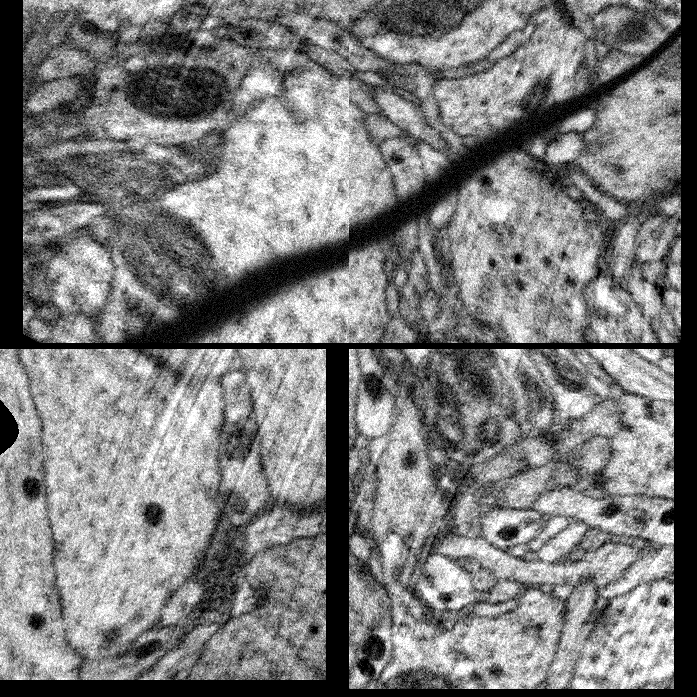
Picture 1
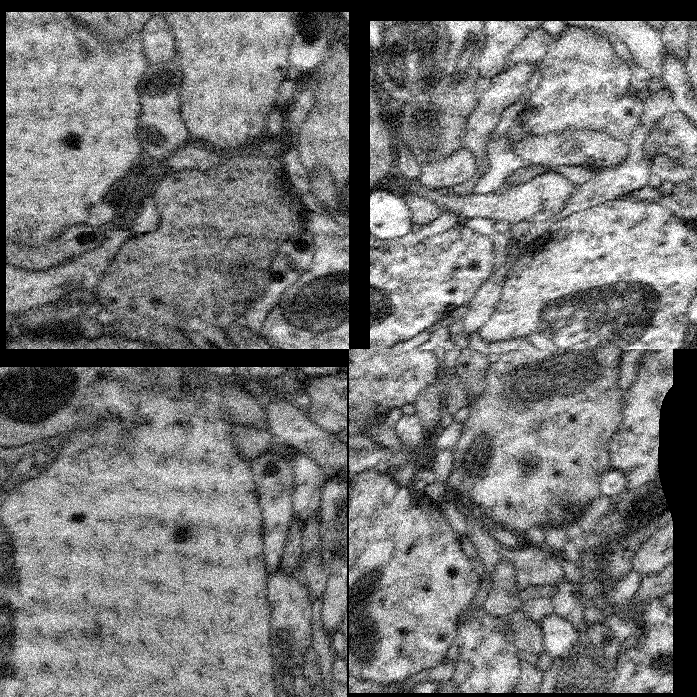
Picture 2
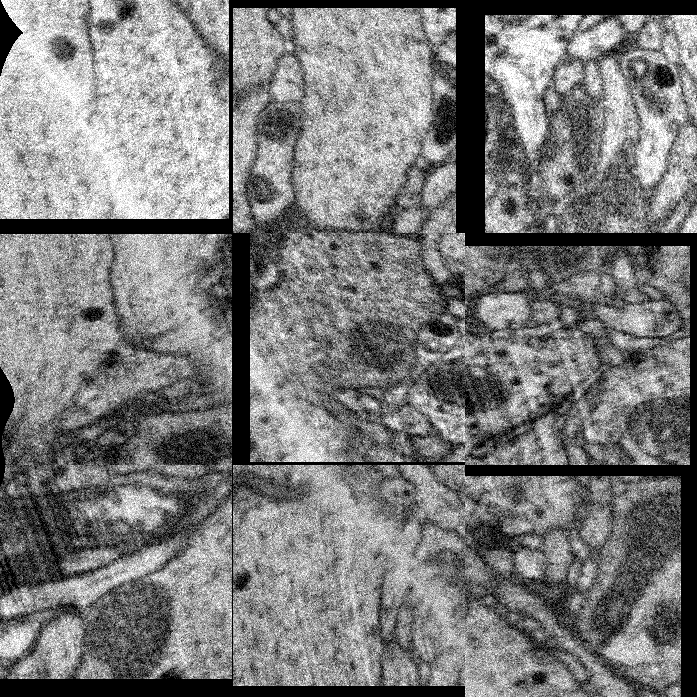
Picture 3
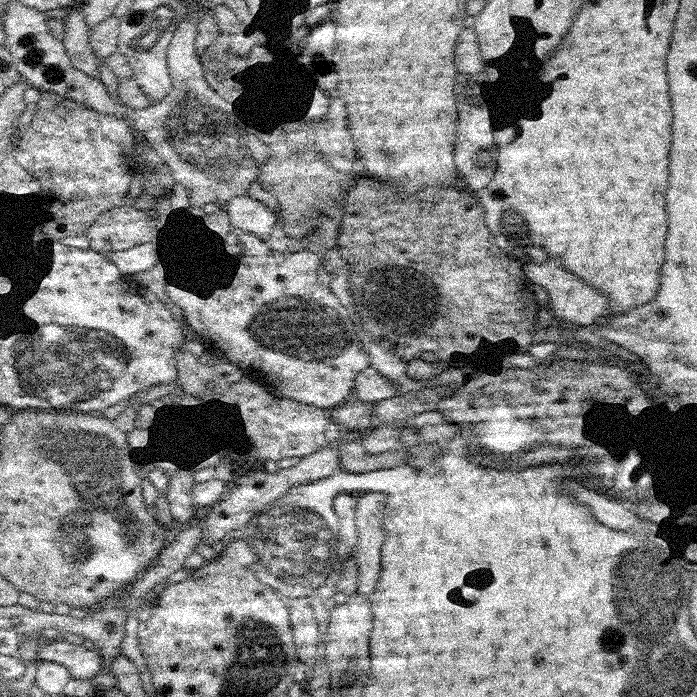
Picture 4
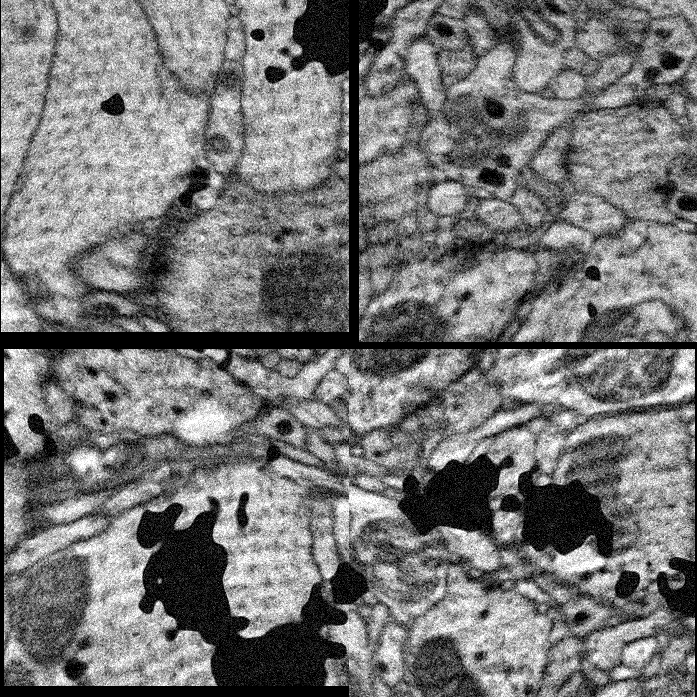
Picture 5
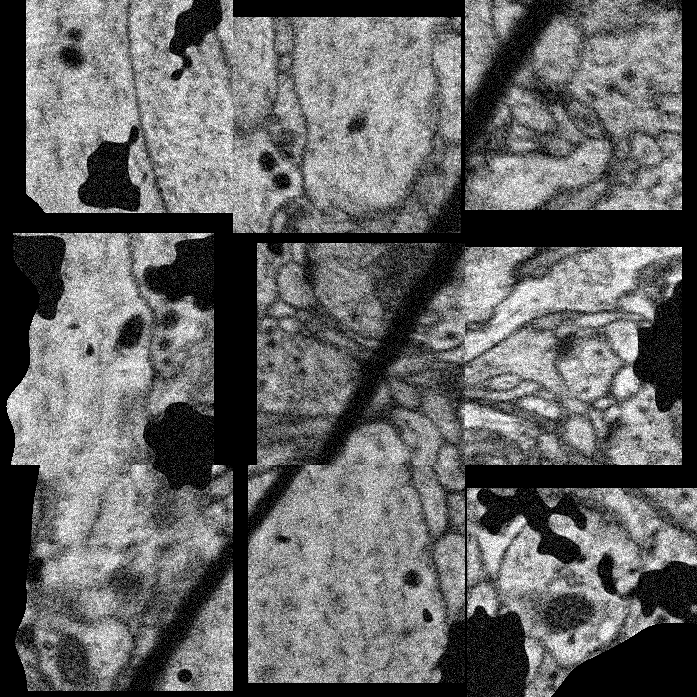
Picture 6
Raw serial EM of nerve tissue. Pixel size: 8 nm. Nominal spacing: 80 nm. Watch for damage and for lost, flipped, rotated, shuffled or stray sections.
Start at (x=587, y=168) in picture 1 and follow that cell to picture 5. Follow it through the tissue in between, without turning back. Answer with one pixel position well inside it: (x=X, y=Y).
(x=638, y=466)

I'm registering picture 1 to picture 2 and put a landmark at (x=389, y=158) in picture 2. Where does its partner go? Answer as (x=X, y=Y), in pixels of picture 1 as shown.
(x=448, y=522)

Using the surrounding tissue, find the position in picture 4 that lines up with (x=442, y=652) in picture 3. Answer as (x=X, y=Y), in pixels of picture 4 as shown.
(x=305, y=590)

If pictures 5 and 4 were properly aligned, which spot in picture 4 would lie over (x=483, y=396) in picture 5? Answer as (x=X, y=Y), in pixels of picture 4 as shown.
(x=200, y=378)

